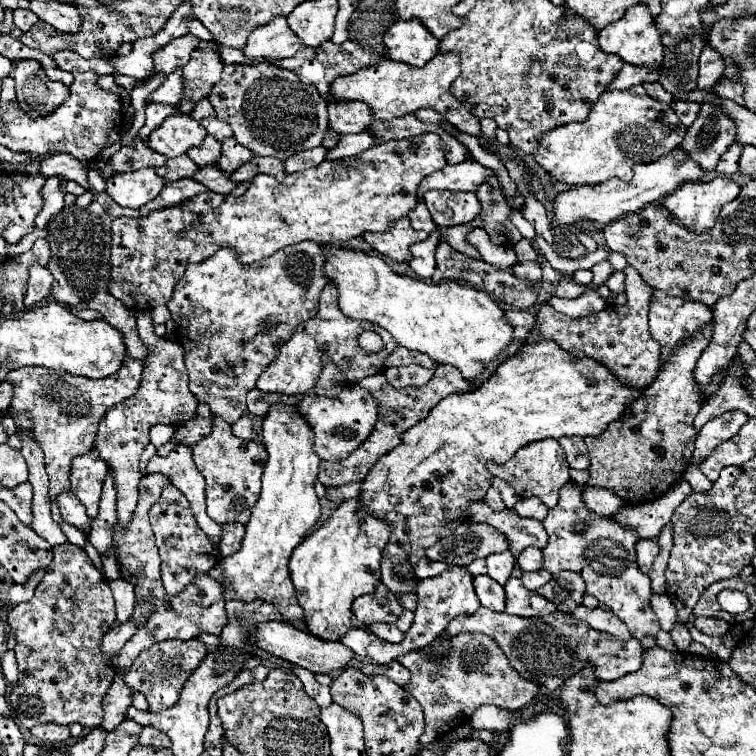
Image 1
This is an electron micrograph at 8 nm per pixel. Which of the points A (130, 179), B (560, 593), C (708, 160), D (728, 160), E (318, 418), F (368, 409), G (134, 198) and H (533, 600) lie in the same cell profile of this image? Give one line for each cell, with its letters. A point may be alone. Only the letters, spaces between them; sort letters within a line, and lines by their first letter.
A G
B
C
D
E F
H

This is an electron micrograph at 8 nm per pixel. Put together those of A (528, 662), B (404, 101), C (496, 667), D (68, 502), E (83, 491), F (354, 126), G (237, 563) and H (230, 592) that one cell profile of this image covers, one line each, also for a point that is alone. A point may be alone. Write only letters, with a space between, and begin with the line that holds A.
A
B
C
D
E
F
G H

